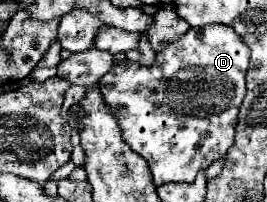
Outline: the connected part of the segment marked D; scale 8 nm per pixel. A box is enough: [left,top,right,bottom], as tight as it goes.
[97,24,249,186]

